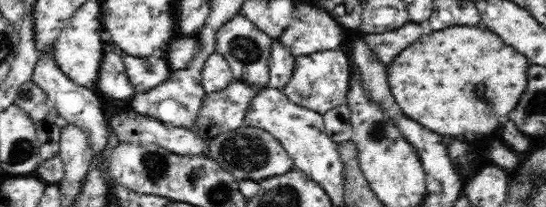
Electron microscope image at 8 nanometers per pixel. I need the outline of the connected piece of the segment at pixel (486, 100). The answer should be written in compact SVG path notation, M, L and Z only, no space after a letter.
M457 25L423 34L419 41L412 43L403 53L387 65L389 91L395 96L395 109L421 123L428 130L444 137L463 135L467 131L489 133L499 128L499 119L508 117L519 103L523 89L527 87L529 60L525 54L513 50L497 34L479 27Z

